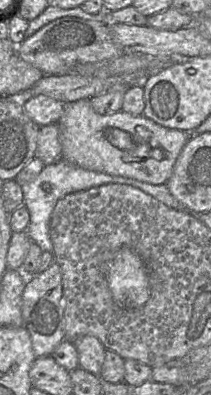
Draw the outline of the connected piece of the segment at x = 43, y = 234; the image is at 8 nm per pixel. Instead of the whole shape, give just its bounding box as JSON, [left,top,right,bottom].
[21,159,187,255]

